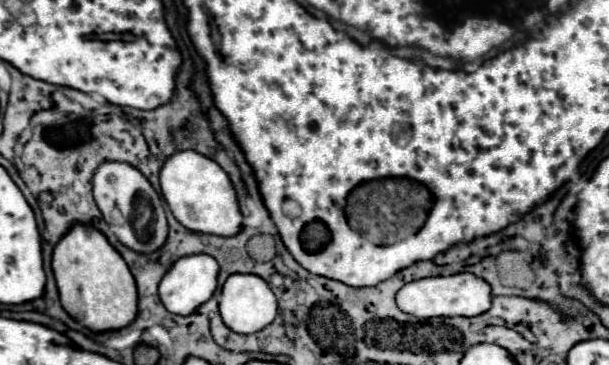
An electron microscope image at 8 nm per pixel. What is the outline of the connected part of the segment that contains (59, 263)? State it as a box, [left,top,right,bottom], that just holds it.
[53,225,137,333]

